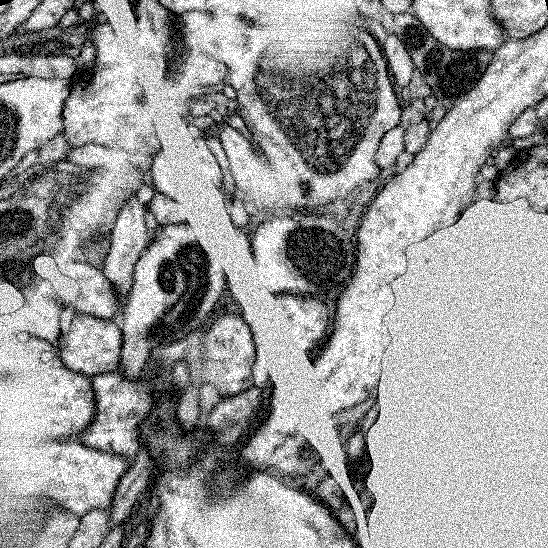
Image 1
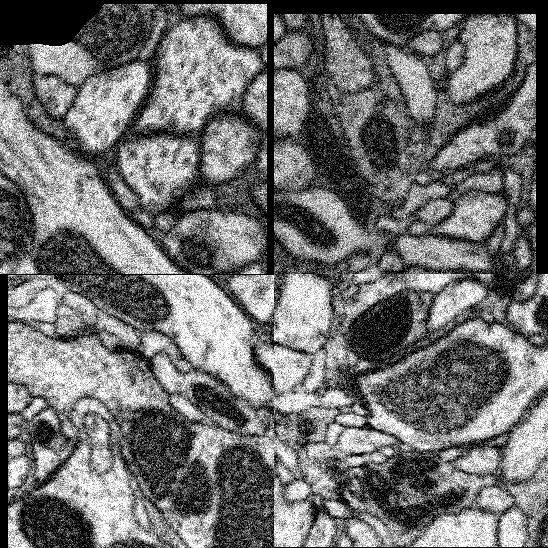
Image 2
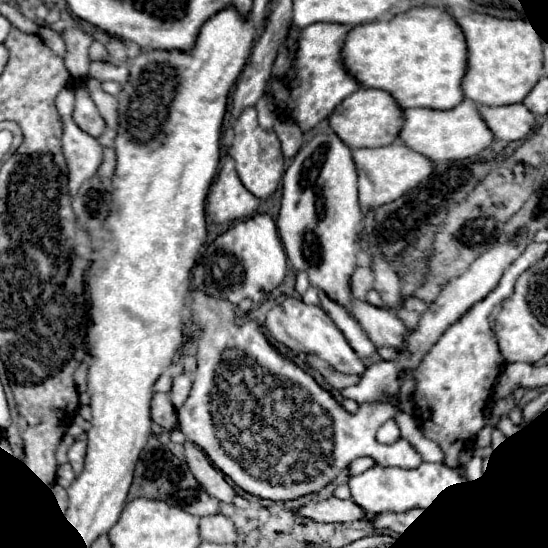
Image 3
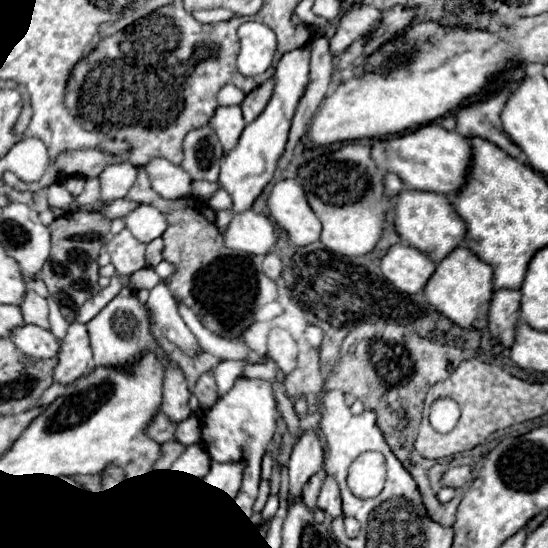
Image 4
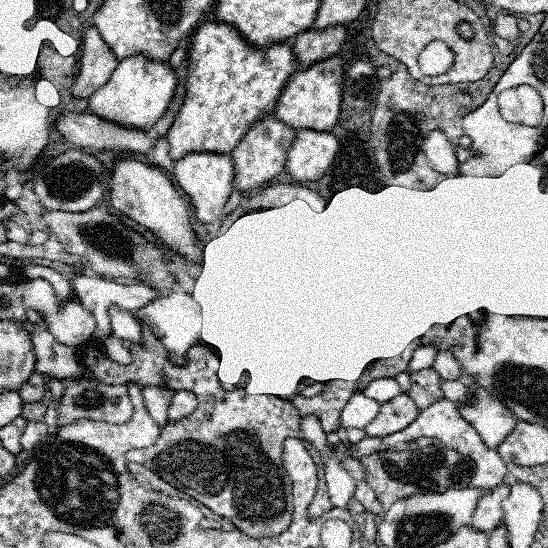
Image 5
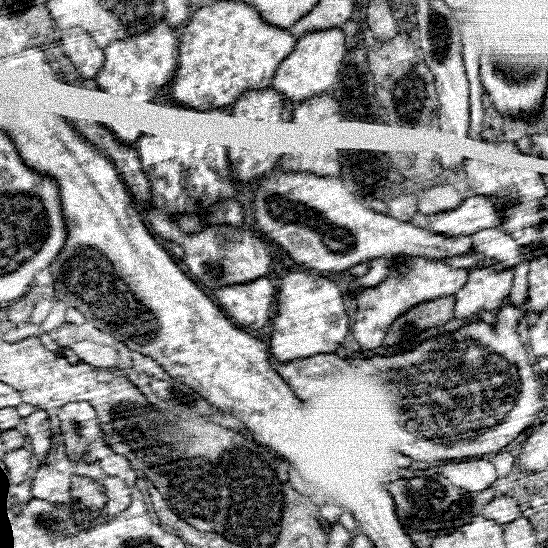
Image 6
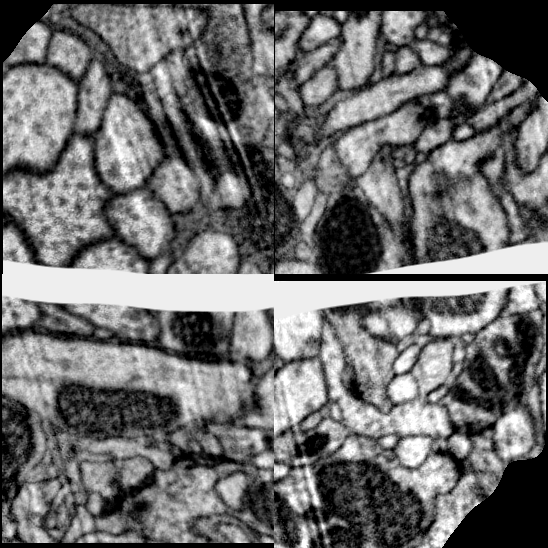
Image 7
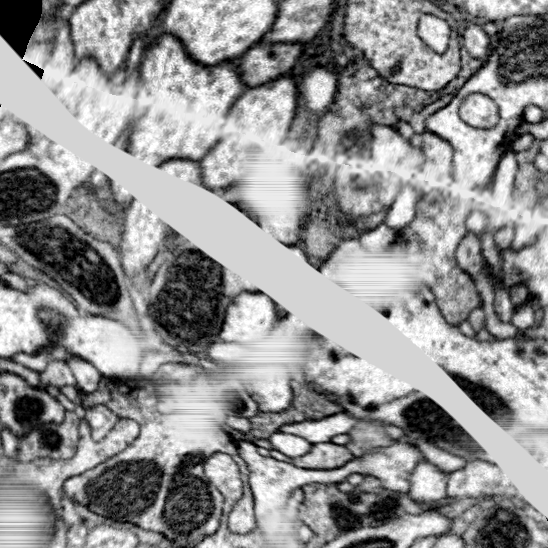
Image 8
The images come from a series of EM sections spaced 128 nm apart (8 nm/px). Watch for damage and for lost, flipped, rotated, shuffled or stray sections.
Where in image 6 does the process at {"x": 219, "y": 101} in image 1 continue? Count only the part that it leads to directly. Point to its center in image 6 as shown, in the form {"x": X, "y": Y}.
{"x": 433, "y": 314}

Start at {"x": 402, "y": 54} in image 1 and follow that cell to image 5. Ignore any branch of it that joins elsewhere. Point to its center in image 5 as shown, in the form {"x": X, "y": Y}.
{"x": 530, "y": 445}

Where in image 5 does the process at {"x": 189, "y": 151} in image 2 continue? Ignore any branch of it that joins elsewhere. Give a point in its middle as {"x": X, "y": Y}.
{"x": 208, "y": 180}

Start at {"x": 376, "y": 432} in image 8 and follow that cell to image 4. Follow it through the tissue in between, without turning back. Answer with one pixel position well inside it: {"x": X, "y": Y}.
{"x": 144, "y": 278}

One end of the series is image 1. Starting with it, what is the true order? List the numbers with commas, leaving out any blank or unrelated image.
1, 3, 6, 2, 7, 4, 5, 8

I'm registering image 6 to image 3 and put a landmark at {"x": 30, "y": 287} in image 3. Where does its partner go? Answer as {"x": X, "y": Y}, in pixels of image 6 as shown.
{"x": 205, "y": 471}

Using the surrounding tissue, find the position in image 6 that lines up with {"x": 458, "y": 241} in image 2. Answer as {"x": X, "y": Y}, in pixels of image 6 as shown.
{"x": 484, "y": 231}

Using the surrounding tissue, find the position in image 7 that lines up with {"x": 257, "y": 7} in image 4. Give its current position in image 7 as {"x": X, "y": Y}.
{"x": 224, "y": 523}

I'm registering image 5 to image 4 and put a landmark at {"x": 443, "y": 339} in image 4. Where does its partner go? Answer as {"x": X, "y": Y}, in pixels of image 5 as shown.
{"x": 374, "y": 78}

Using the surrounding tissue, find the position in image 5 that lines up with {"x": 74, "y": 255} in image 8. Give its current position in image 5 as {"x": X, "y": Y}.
{"x": 127, "y": 239}

